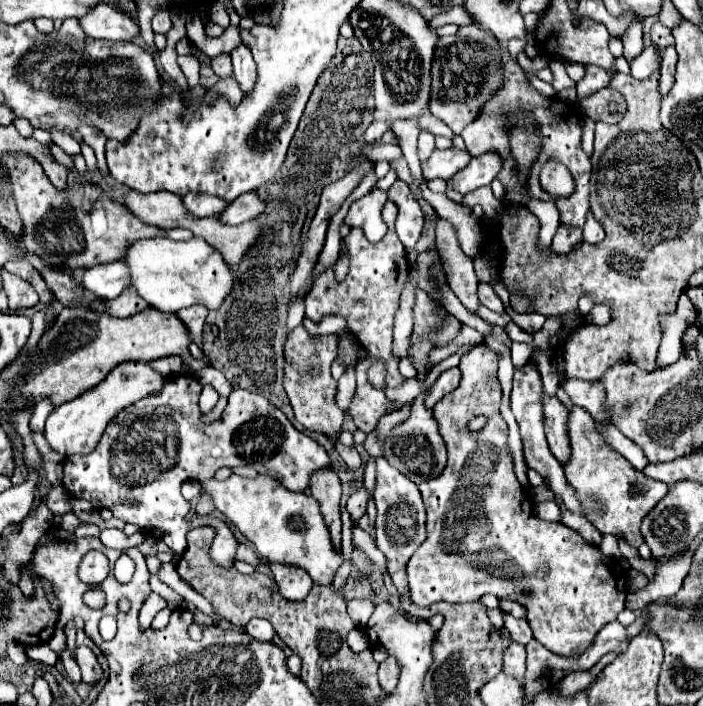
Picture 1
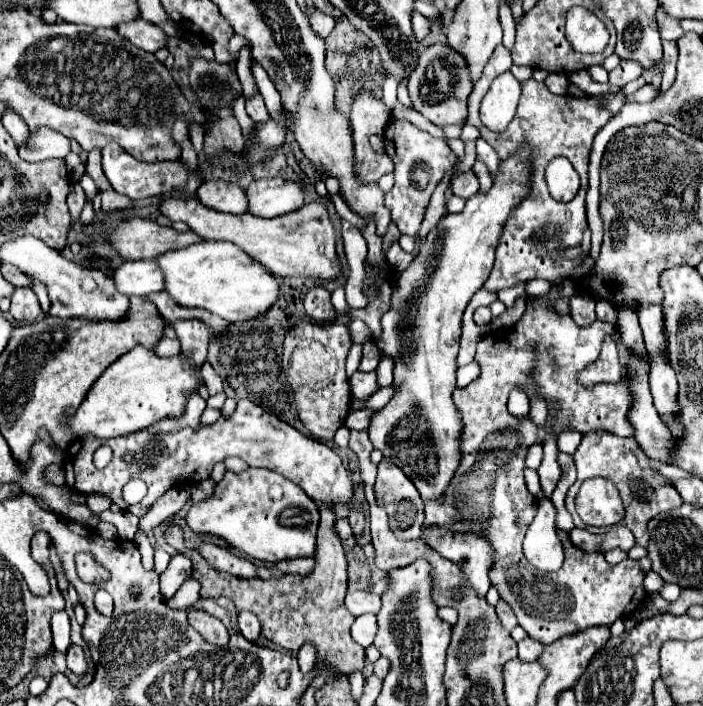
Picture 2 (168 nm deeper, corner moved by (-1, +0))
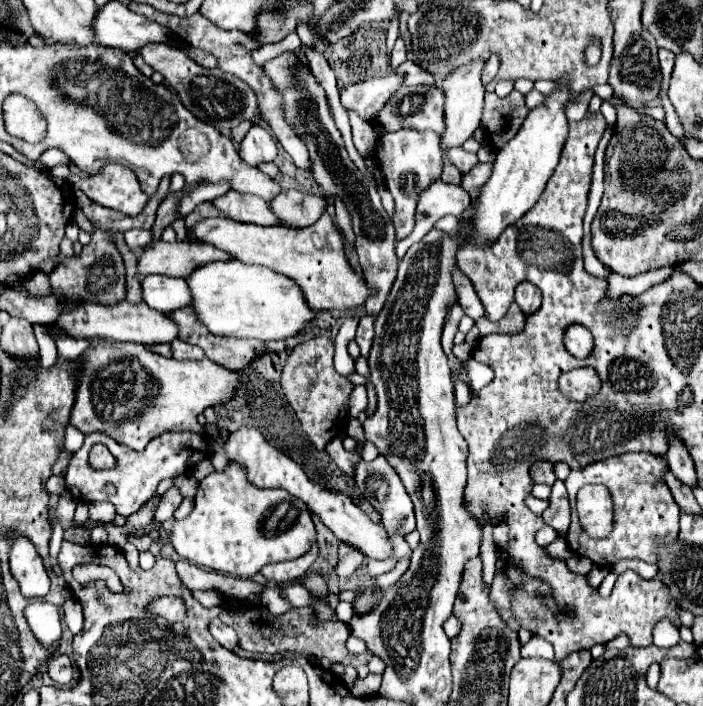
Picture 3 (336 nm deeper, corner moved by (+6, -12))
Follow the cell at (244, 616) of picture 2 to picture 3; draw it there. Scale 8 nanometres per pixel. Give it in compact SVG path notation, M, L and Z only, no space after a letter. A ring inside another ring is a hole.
M218 618L210 622L210 632L212 632L212 636L214 636L224 648L228 648L228 650L236 650L236 648L240 646L240 644L238 644L236 630L230 628L230 626L226 626L226 624L222 624Z

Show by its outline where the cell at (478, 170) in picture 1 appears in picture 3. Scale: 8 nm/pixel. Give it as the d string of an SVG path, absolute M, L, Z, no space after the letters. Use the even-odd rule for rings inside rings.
M436 180L434 184L430 184L430 188L420 194L416 226L414 226L412 234L396 244L398 260L404 258L406 250L412 244L420 242L428 234L428 230L434 226L436 220L440 220L446 214L460 216L468 206L470 206L470 194L462 186L444 184L442 180Z

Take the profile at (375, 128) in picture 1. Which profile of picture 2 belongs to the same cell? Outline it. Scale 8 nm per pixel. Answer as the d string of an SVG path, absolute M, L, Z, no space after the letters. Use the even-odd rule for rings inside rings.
M387 76L385 78L385 84L383 84L383 100L387 100L387 106L393 108L397 96L395 96L395 90L397 90L397 80L393 76Z

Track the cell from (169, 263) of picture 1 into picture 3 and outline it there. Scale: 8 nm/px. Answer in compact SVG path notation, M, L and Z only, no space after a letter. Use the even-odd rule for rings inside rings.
M218 260L198 266L186 284L192 292L192 308L200 322L218 336L256 338L262 342L284 340L298 334L314 318L300 288L286 276L264 266L242 264L240 260Z

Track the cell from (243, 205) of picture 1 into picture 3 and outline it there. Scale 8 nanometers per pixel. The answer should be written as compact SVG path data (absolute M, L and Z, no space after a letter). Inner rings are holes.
M282 190L270 202L280 224L288 228L306 228L314 224L326 208L326 198L302 190Z

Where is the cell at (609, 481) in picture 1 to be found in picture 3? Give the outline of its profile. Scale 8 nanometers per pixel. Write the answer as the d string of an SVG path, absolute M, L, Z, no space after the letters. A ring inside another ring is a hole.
M620 454L608 460L586 464L580 470L572 470L566 478L566 488L570 496L571 524L566 540L572 552L582 554L590 558L594 564L608 566L618 560L644 560L644 562L656 562L658 556L654 552L654 538L664 538L666 542L672 542L678 536L678 514L680 508L676 508L676 502L672 500L672 494L668 492L668 486L662 478L666 470L666 460L654 454ZM586 484L604 484L616 498L616 524L614 532L608 538L590 540L582 530L576 510L576 495L578 490Z

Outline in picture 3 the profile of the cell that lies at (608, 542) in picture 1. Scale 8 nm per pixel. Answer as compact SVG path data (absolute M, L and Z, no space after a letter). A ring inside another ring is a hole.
M592 566L592 570L588 572L588 582L590 582L590 586L600 586L600 582L606 578L606 574L610 572L610 568L596 568L596 566Z

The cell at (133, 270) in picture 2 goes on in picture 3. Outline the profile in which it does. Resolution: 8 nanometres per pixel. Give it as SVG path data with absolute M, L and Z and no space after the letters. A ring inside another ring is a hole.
M144 276L140 282L142 300L158 312L172 312L190 304L190 292L184 278Z

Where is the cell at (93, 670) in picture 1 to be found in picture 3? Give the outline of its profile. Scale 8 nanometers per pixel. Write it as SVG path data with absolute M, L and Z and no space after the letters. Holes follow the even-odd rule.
M54 656L48 660L48 674L58 684L70 684L72 682L72 662L68 656Z

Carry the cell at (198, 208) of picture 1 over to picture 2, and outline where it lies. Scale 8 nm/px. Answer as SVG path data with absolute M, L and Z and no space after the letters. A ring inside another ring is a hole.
M205 180L197 188L197 198L201 204L207 204L207 208L229 214L245 214L249 208L245 190L237 182L227 180Z

